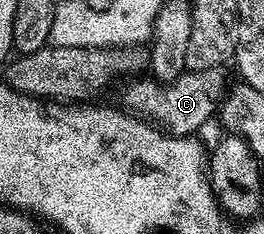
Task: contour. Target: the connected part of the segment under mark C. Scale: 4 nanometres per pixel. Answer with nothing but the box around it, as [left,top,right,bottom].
[122,69,229,136]

